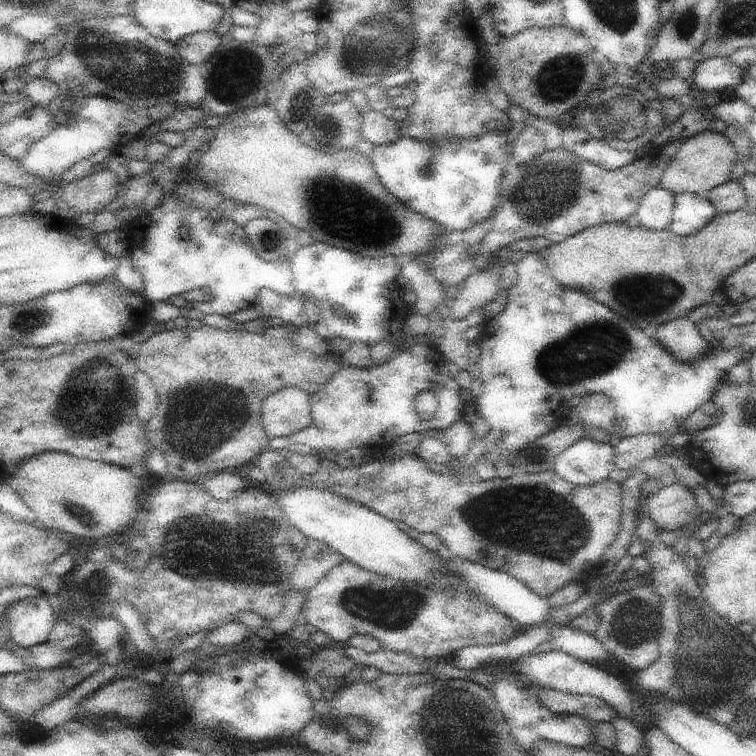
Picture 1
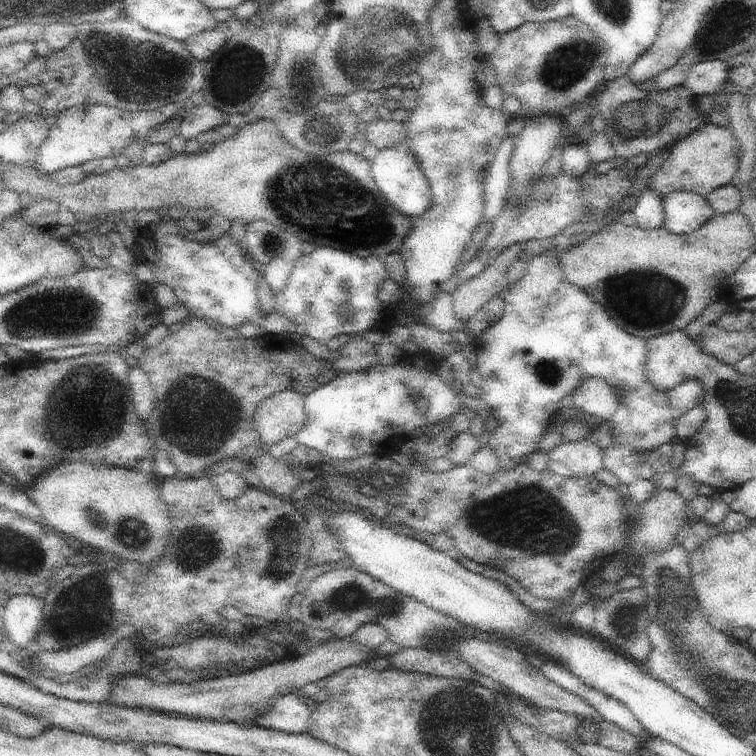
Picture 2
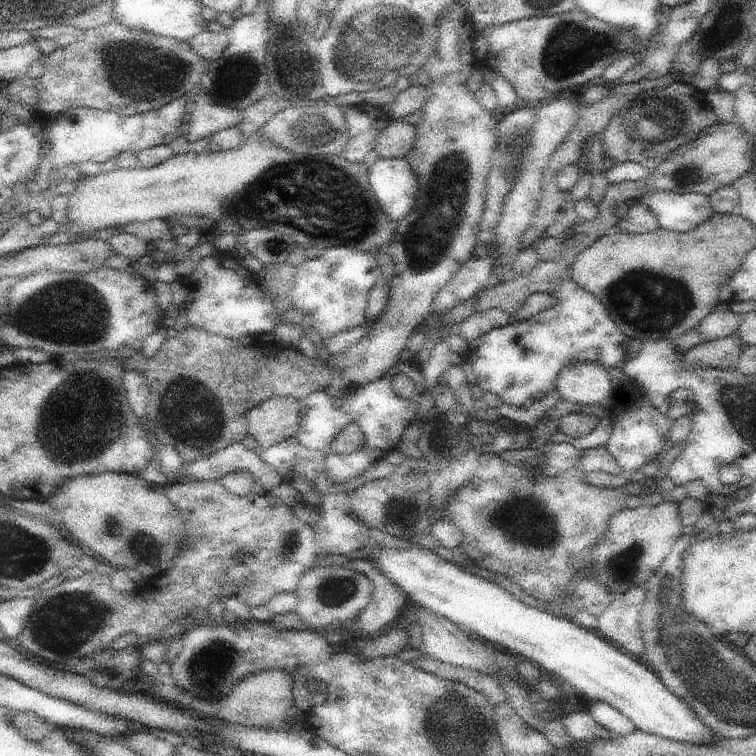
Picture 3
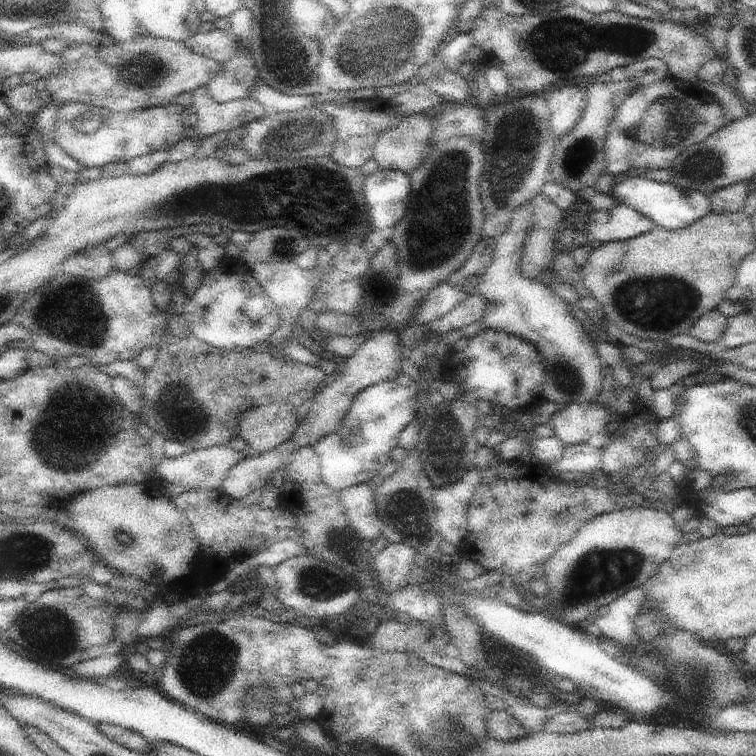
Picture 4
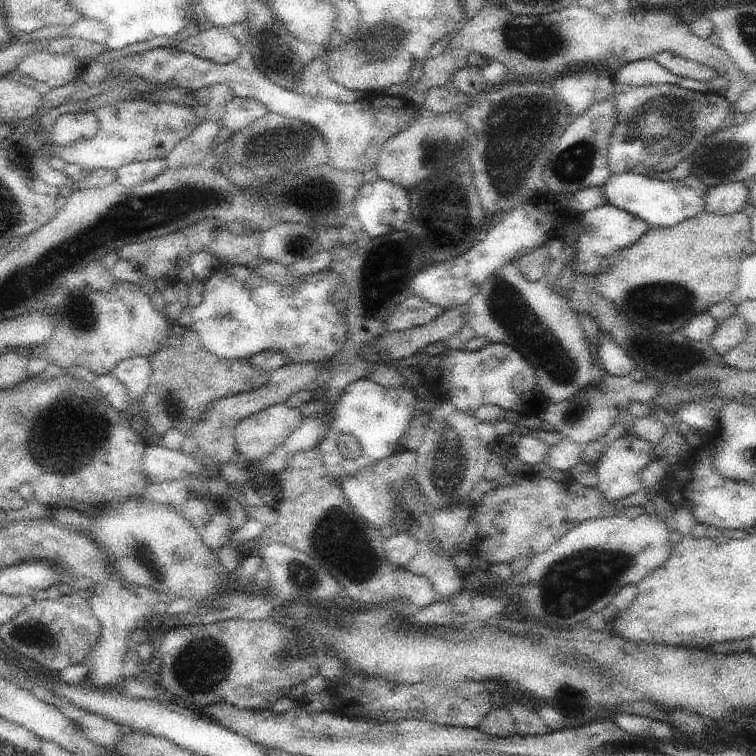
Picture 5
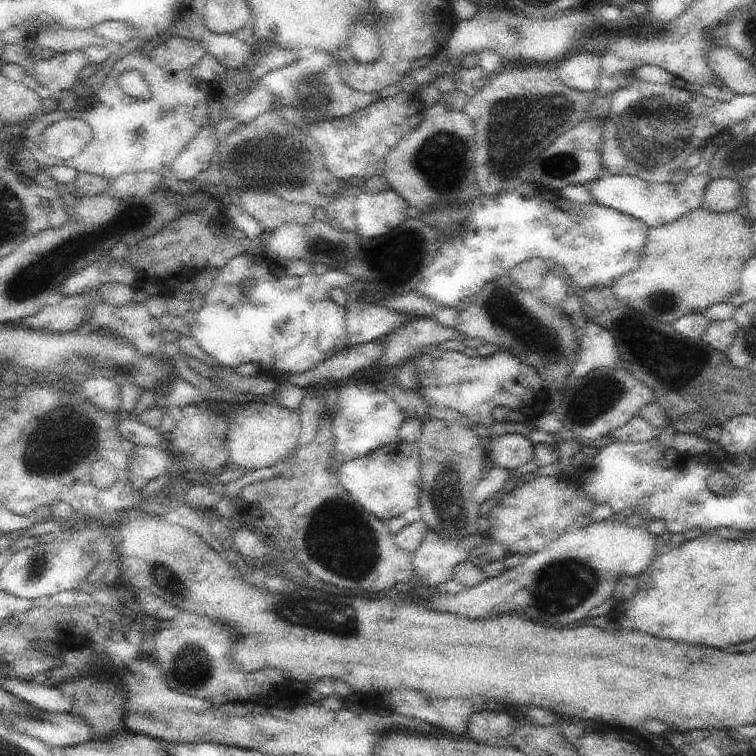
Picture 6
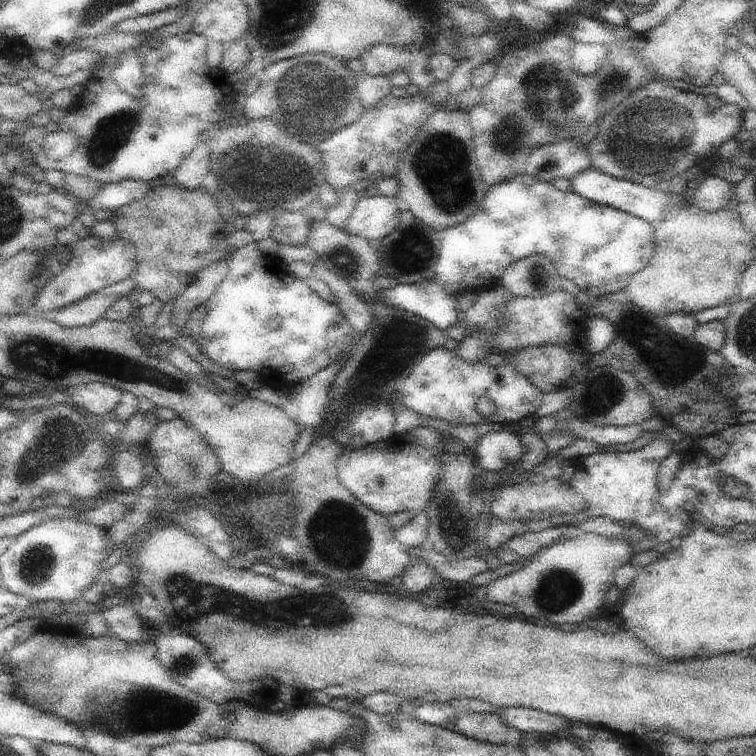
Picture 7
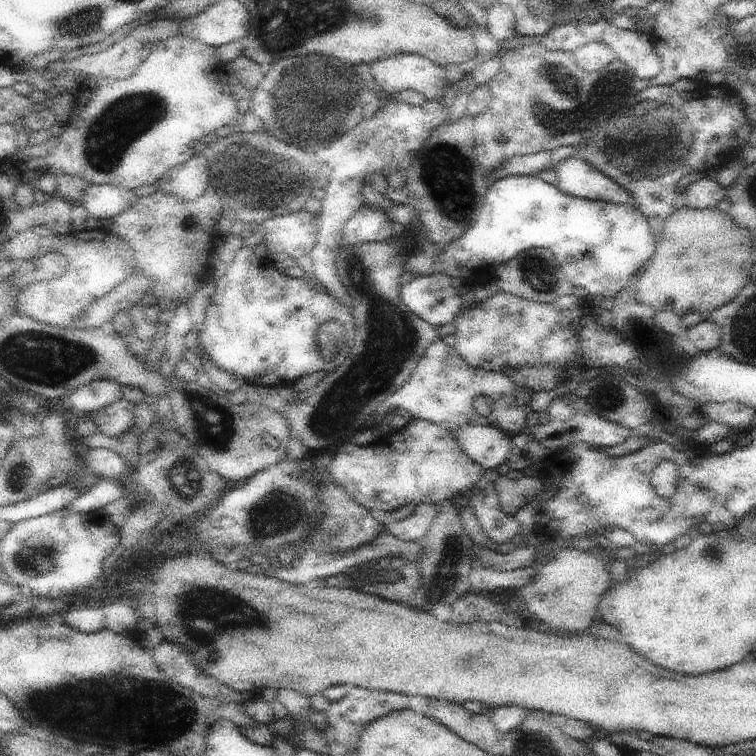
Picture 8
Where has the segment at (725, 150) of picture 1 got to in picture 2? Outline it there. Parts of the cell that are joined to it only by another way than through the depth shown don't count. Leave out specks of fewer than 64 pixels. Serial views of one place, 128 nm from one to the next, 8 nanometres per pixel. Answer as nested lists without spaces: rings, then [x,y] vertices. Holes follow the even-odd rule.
[[[706,120],[685,139],[671,148],[671,154],[651,176],[649,188],[661,197],[674,191],[687,190],[707,197],[713,190],[734,180],[741,161],[741,144],[730,125],[721,127]]]

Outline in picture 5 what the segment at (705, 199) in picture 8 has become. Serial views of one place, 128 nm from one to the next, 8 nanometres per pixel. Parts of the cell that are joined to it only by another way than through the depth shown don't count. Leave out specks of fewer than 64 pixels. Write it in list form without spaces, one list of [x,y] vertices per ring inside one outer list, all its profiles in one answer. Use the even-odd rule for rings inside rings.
[[[729,182],[709,188],[706,210],[717,215],[740,212],[749,203],[749,184]]]

